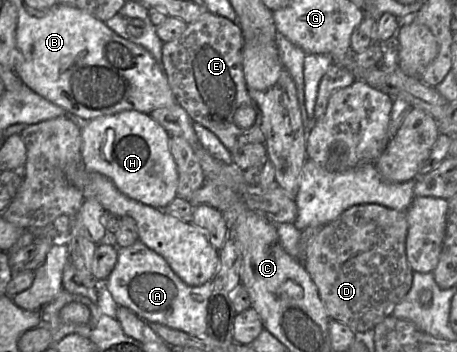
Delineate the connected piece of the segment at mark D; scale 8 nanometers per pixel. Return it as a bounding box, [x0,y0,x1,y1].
[303,203,413,334]

